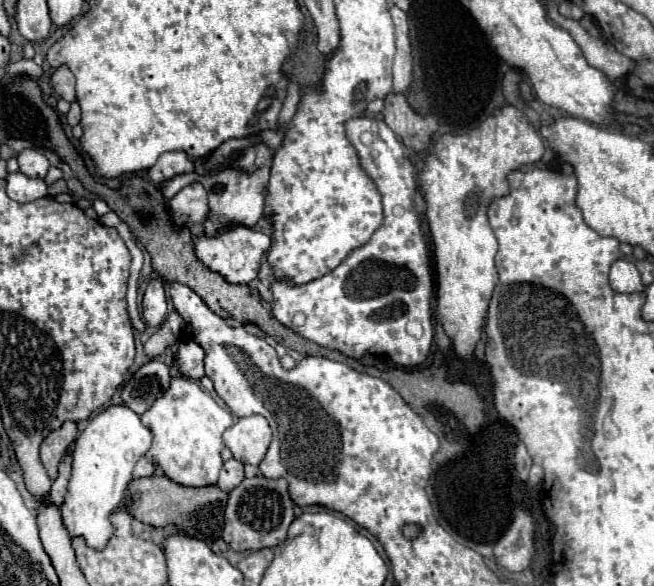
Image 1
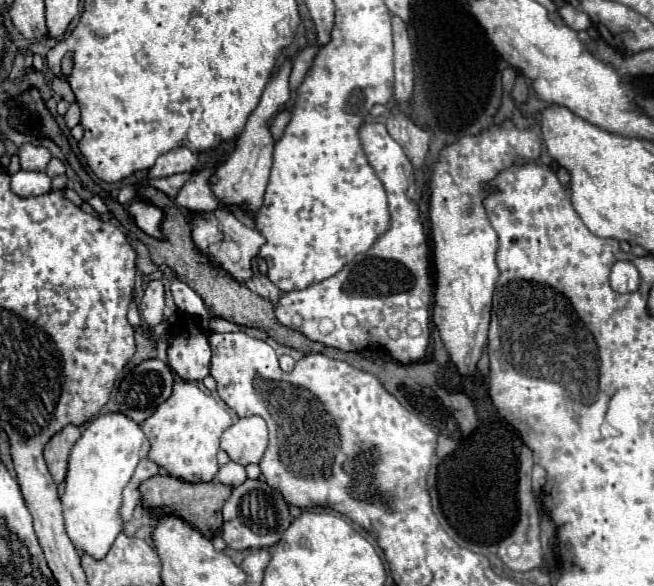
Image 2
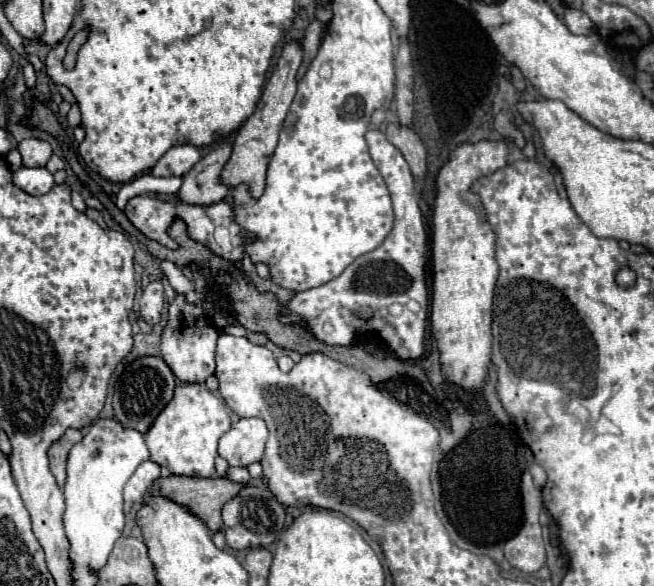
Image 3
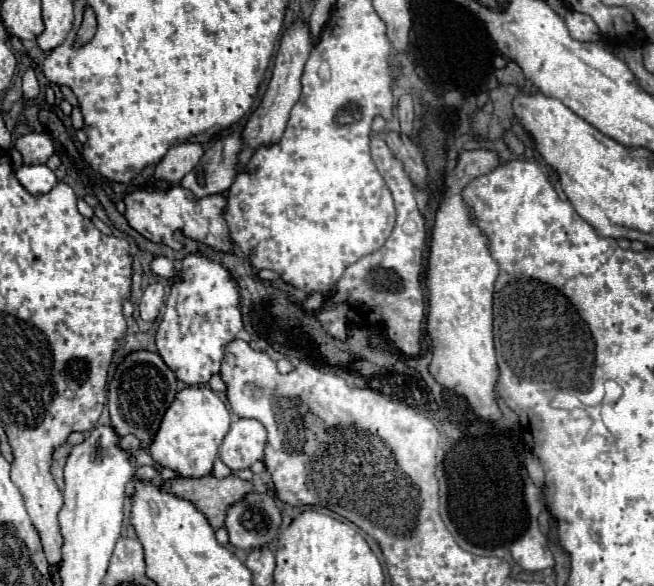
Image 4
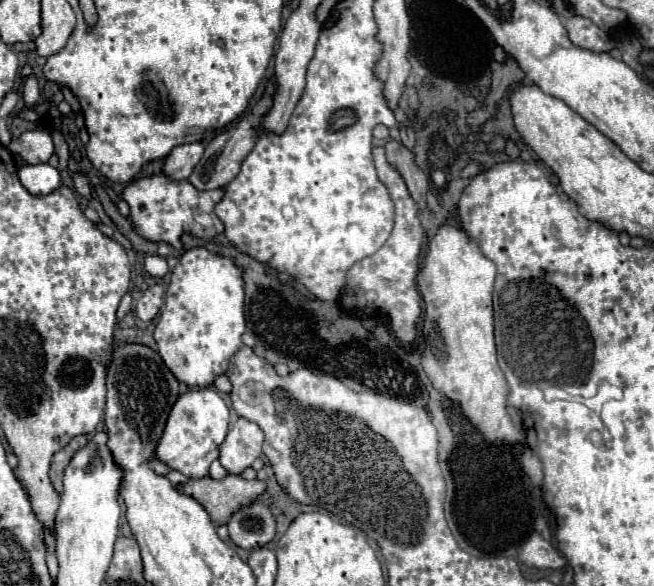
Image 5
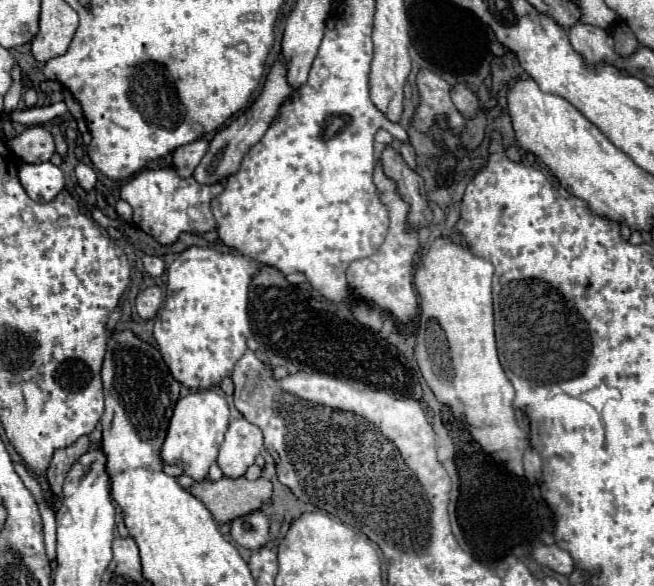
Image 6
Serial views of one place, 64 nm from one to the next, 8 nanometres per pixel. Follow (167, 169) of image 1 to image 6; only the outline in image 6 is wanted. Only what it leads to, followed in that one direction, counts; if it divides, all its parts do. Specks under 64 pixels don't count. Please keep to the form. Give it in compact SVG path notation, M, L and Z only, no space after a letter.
M200 138L200 140L194 140L186 146L180 146L176 152L174 152L174 166L180 170L180 176L182 178L190 178L194 168L200 164L202 156L208 152L208 146L210 142Z

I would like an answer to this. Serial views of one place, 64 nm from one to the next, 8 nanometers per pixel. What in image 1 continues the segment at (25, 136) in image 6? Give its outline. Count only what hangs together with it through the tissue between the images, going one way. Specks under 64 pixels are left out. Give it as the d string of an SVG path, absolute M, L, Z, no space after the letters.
M24 148L18 154L18 164L20 164L20 172L22 174L26 174L26 176L40 176L40 178L44 178L48 168L50 168L48 158L36 148Z

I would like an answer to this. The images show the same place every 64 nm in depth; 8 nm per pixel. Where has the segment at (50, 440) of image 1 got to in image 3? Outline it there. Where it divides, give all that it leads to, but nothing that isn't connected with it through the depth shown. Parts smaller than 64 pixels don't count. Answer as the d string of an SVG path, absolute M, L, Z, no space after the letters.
M66 430L66 434L56 442L52 444L52 448L48 450L48 458L50 458L50 472L54 474L56 478L56 484L62 488L64 486L64 478L66 478L66 458L68 458L68 452L70 448L80 442L82 438L82 432L80 430Z

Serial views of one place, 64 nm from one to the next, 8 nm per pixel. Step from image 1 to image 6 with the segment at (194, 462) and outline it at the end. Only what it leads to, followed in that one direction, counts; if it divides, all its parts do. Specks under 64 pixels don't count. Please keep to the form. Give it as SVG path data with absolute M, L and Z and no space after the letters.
M214 390L204 392L190 392L188 396L180 398L174 408L174 416L168 426L168 434L162 446L162 460L166 464L176 464L182 468L188 476L192 476L196 482L204 480L208 476L208 468L216 462L218 448L224 440L224 432L228 428L228 402L224 396L220 396Z

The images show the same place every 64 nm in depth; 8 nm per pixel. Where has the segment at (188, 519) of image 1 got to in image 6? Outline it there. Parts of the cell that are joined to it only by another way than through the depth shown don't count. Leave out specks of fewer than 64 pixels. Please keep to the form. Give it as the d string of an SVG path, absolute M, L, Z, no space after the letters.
M220 478L218 482L202 480L188 488L204 506L212 512L218 524L232 522L234 518L252 514L272 500L272 482L258 478L254 482L246 478L230 480Z

